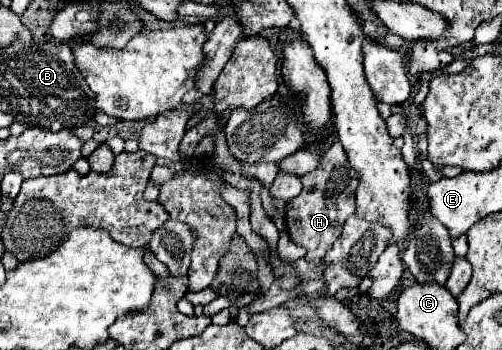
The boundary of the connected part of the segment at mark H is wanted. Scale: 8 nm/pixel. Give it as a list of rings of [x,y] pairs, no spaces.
[[[336,141],[332,143],[318,165],[318,169],[310,171],[302,177],[302,193],[290,201],[290,207],[286,203],[286,231],[290,239],[296,245],[302,245],[306,249],[306,261],[312,265],[322,265],[324,255],[332,249],[334,241],[342,233],[342,225],[348,215],[356,211],[356,187],[358,187],[358,173],[350,167],[344,147]]]

